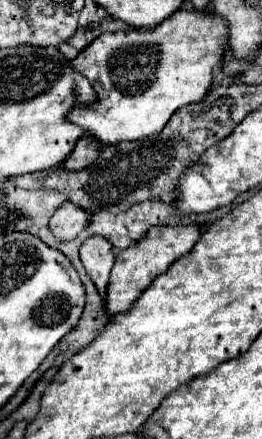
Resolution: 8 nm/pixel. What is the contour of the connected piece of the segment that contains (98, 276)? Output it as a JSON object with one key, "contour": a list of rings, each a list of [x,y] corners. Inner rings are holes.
{"contour":[[[91,236],[81,244],[81,262],[95,282],[101,298],[105,300],[107,296],[107,282],[109,282],[109,272],[113,268],[113,246],[107,238],[101,236]]]}

